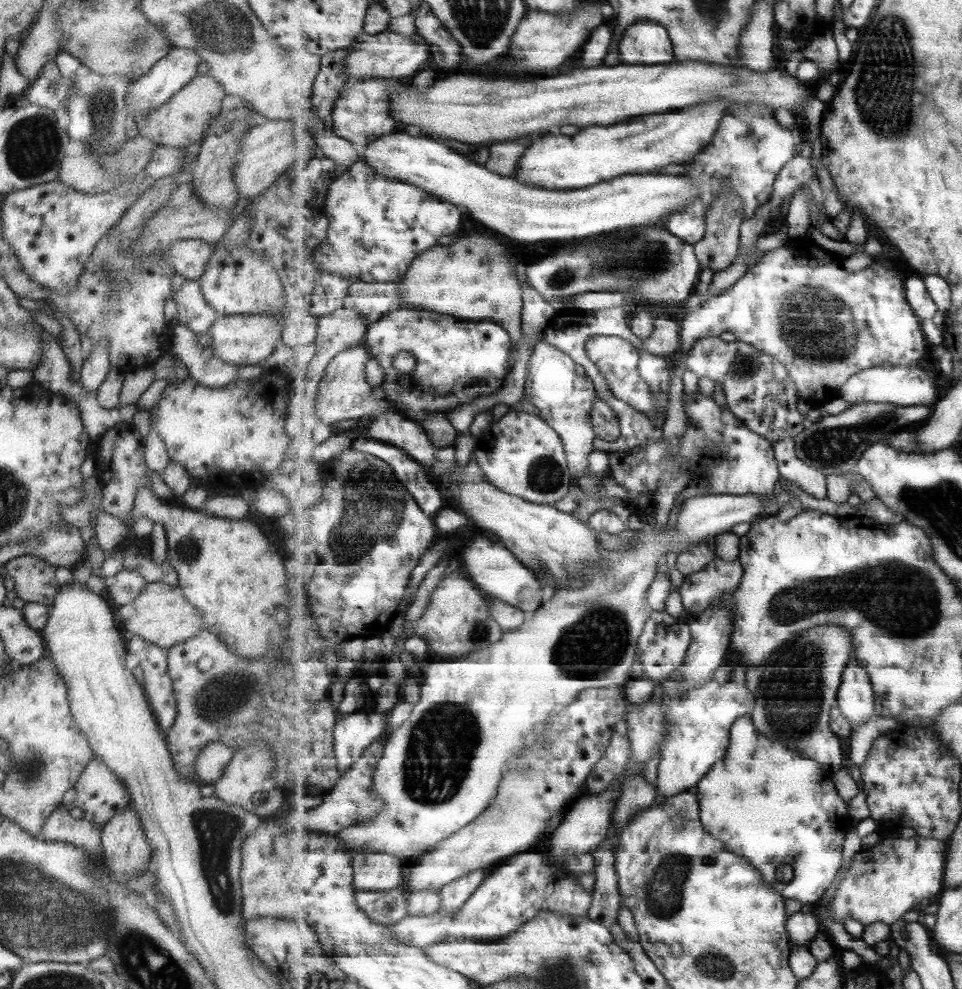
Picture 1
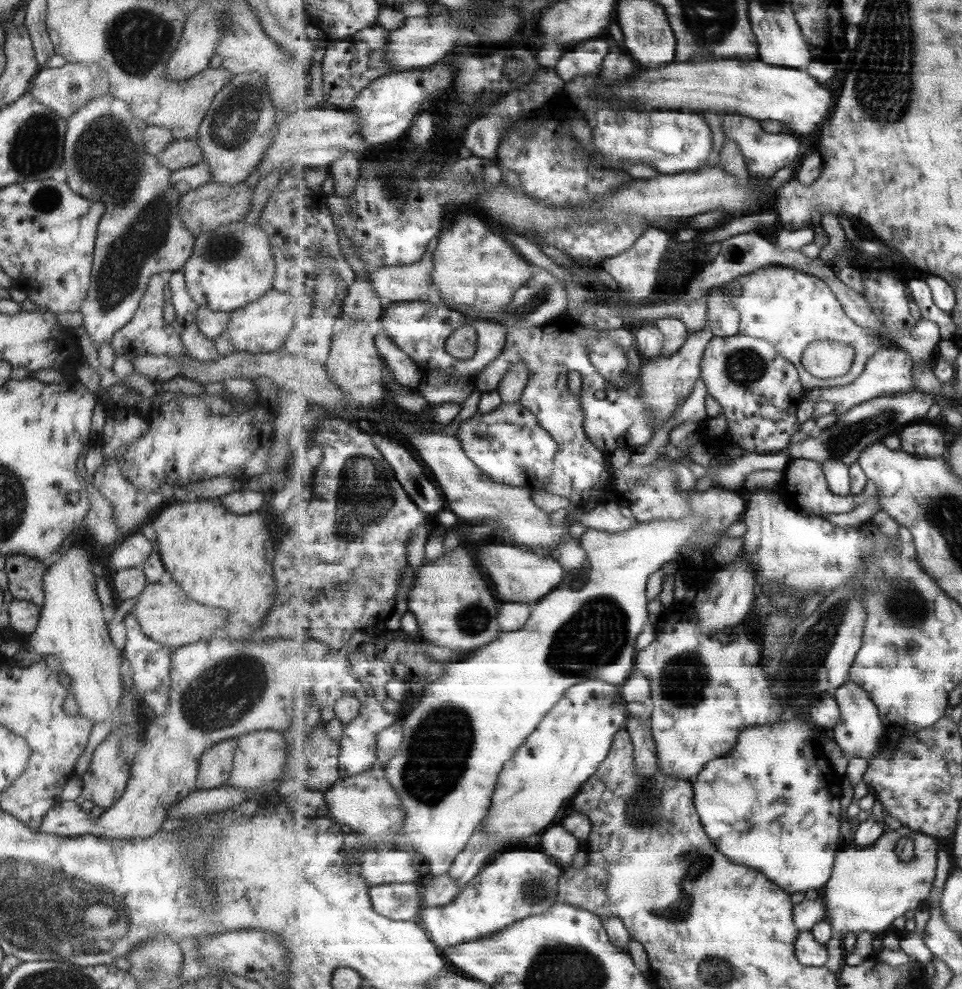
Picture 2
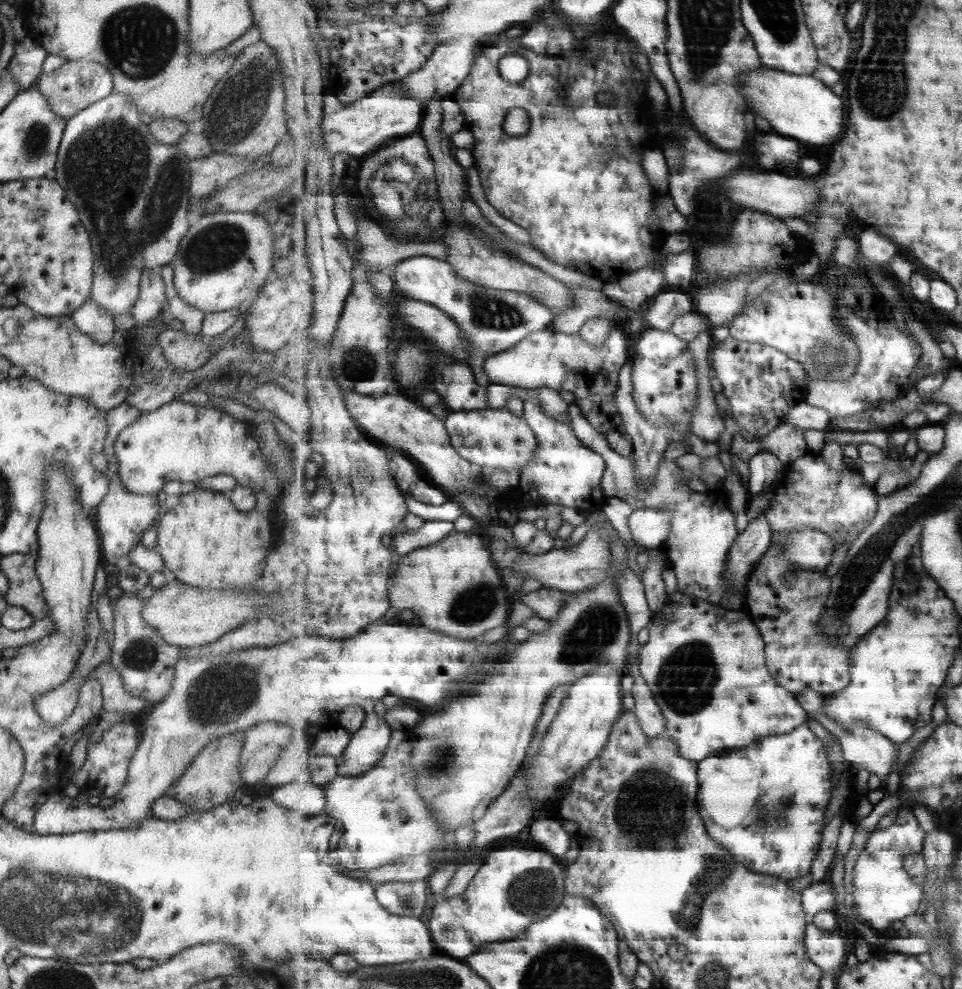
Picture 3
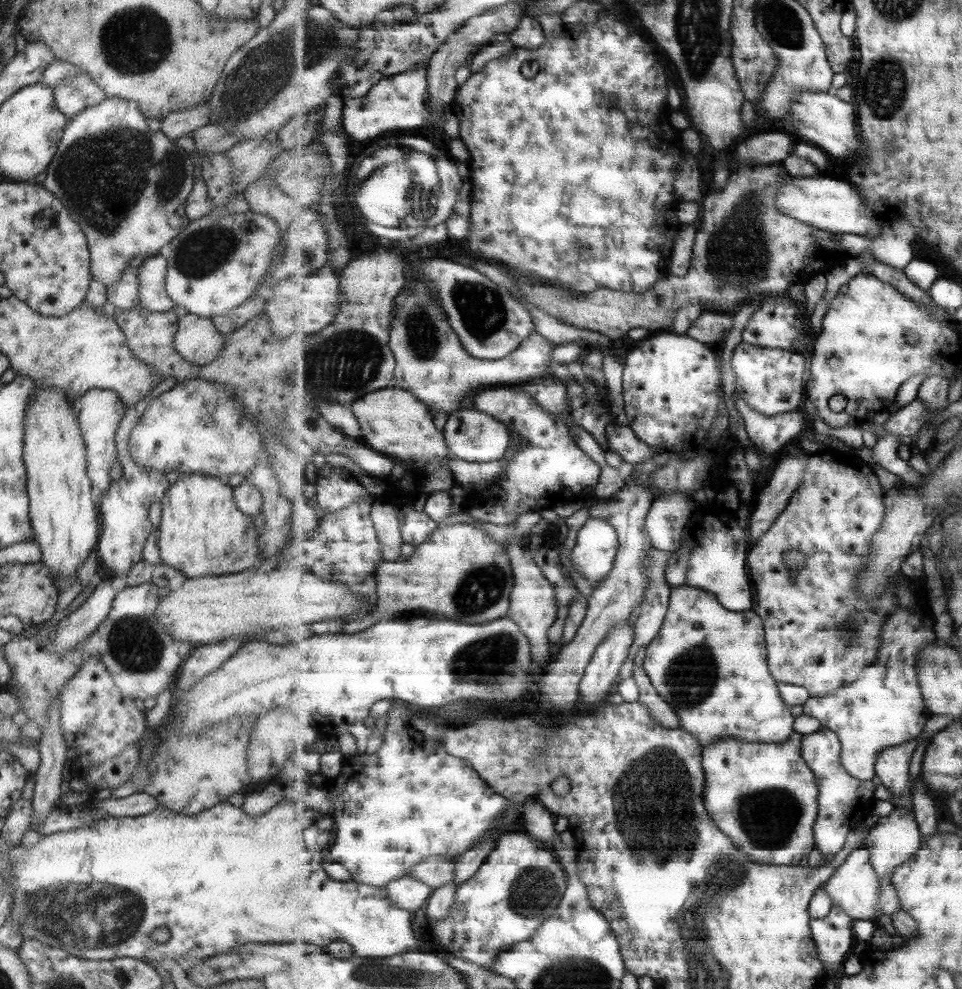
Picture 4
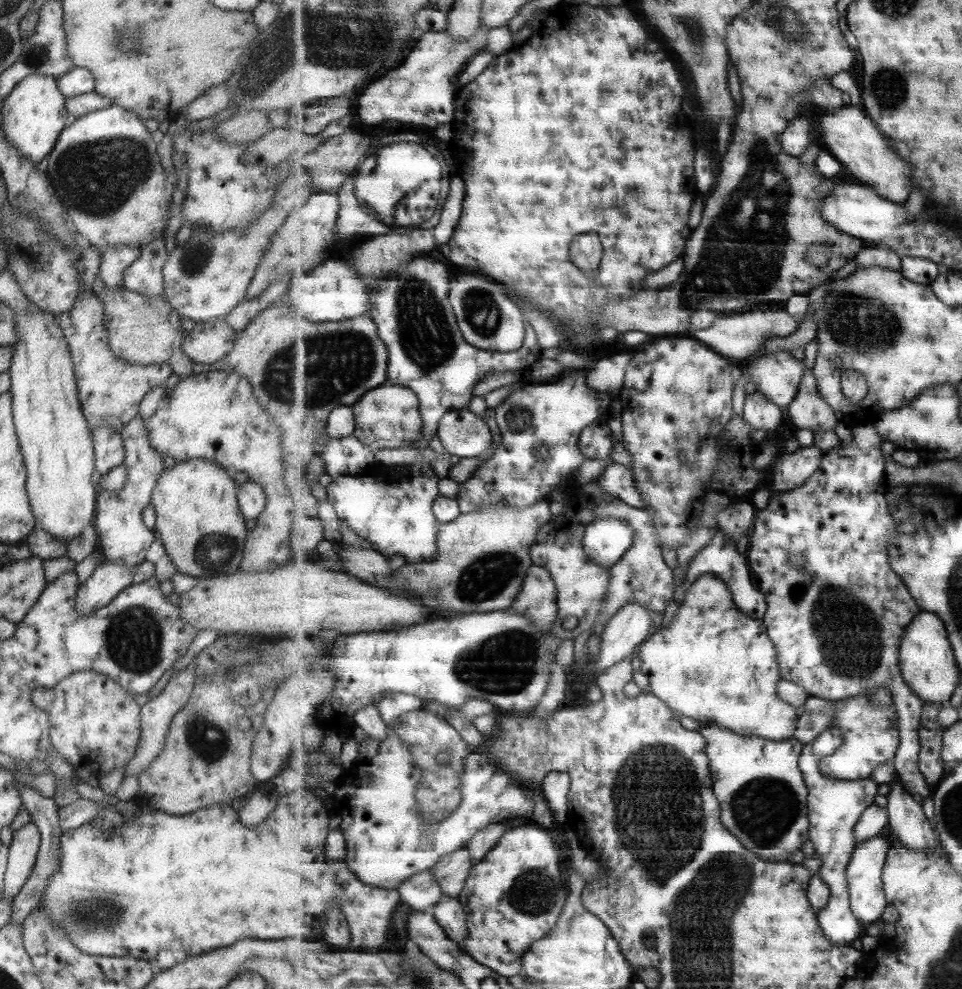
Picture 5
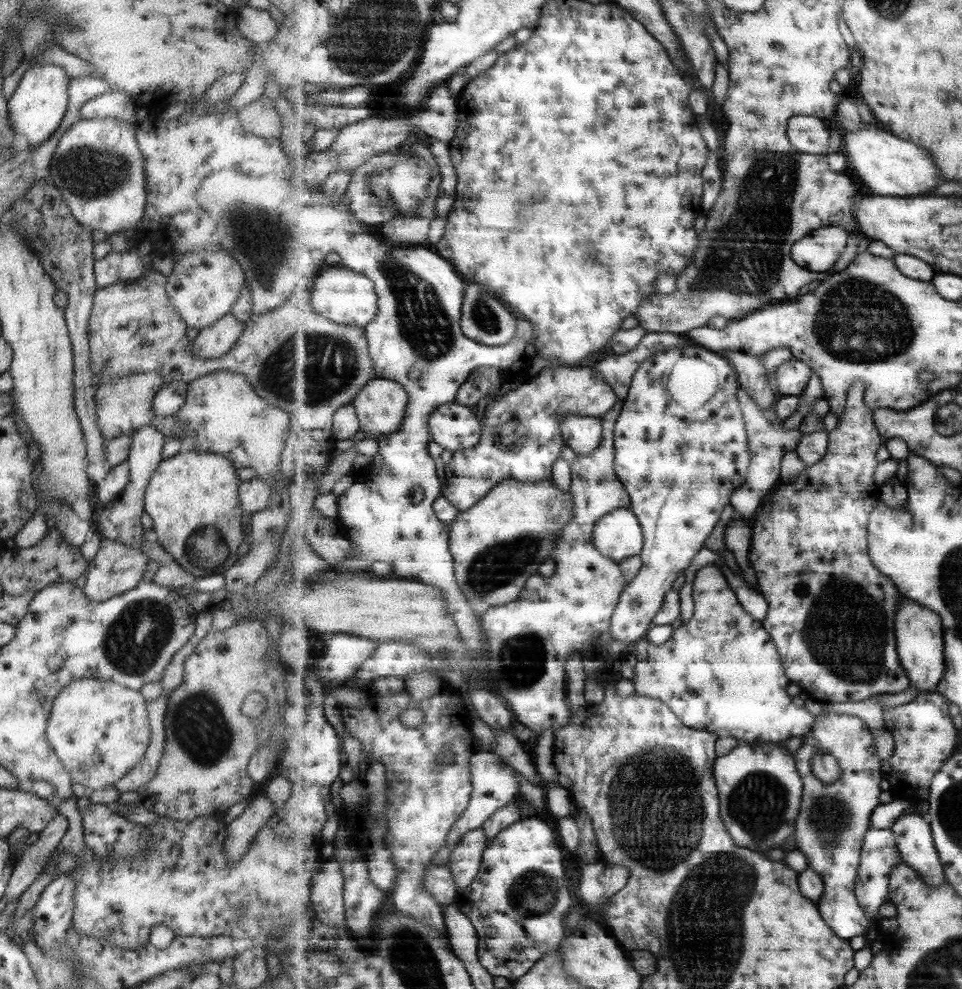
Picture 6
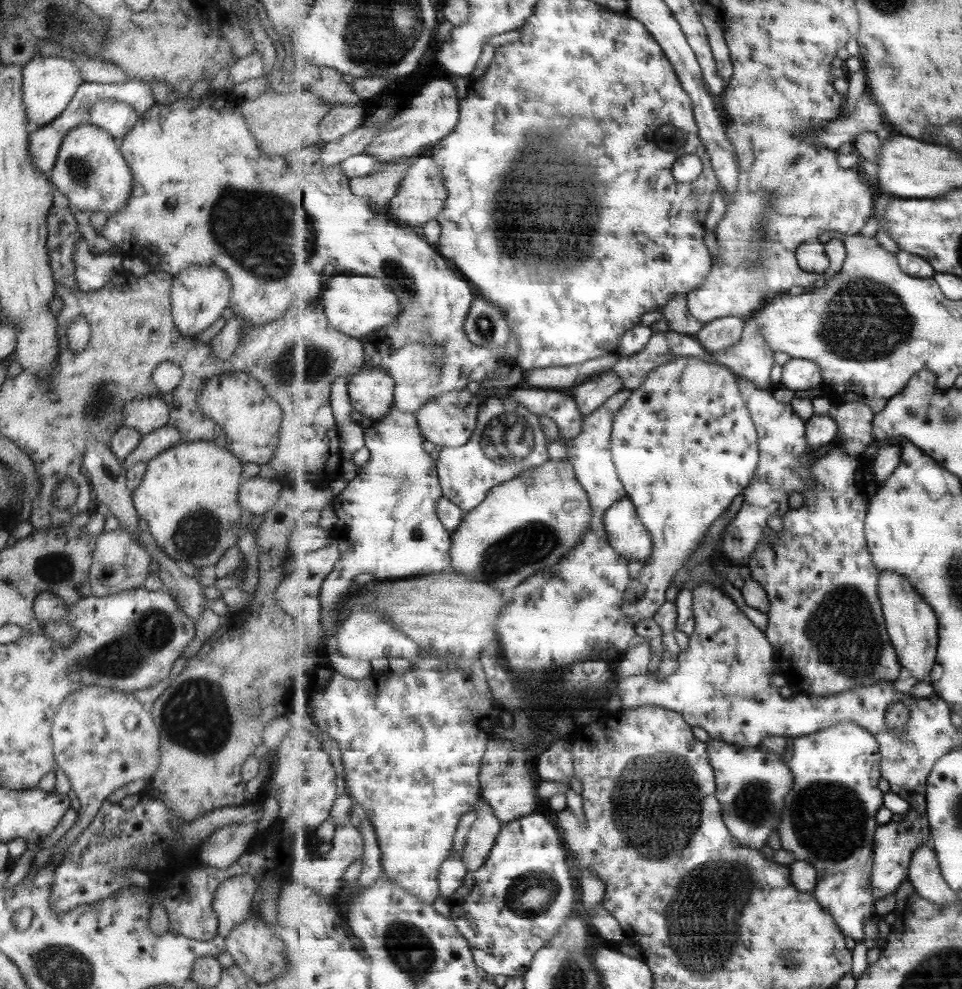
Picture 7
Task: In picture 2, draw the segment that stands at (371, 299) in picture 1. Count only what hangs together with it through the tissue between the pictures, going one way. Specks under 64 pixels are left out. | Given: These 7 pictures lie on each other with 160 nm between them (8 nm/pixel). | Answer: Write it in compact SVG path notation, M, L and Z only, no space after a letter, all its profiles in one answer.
M337 223L335 224L337 228L337 235L339 235L339 250L341 250L341 255L347 260L347 263L351 265L351 269L356 272L357 275L365 277L370 283L374 284L377 294L380 296L381 300L386 304L393 304L396 302L411 302L411 301L433 301L441 300L440 294L434 289L434 280L431 278L433 275L433 269L435 269L435 262L433 262L434 251L437 247L439 237L435 236L429 246L427 246L427 252L423 254L423 258L415 264L409 266L389 266L385 268L378 268L369 272L363 262L358 261L356 257L356 250L351 240Z

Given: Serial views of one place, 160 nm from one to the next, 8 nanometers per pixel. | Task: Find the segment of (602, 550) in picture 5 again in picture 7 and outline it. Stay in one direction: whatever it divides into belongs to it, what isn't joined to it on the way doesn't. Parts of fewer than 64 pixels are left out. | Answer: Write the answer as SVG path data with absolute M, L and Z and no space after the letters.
M623 497L606 512L610 543L627 560L647 564L654 554L654 536L642 521L635 503Z

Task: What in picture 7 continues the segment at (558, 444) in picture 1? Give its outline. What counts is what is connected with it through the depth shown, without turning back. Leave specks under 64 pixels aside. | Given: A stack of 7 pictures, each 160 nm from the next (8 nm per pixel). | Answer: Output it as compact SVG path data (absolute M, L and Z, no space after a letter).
M463 389L446 392L432 398L418 413L418 423L426 440L441 447L460 447L470 441L478 425L478 416L483 401L473 391Z

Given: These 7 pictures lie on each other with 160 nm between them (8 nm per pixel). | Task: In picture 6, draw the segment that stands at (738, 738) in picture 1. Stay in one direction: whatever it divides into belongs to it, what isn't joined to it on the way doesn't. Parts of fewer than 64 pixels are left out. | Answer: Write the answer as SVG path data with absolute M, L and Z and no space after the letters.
M771 742L738 744L727 755L718 757L714 773L718 782L722 819L739 846L767 854L772 848L780 848L789 836L793 836L804 782L791 752Z

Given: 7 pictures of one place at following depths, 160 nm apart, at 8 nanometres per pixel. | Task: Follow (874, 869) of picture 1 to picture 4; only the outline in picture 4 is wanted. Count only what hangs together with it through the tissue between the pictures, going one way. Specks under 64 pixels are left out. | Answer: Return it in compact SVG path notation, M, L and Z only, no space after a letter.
M898 807L889 816L880 818L875 828L872 828L868 833L866 847L870 850L870 859L875 865L875 870L882 878L882 896L880 896L880 906L878 906L880 912L878 912L878 916L880 914L891 916L893 913L902 909L897 889L895 889L895 885L891 882L891 877L897 866L903 864L903 862L907 862L921 848L922 838L923 835L920 831L919 823L915 818L914 811Z

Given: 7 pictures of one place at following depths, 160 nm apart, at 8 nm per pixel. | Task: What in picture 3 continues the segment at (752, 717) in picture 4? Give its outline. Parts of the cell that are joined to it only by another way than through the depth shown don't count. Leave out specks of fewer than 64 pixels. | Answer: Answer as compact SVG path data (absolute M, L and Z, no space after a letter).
M671 591L662 612L654 614L650 639L641 648L639 670L667 719L666 736L677 742L679 755L700 763L729 749L755 745L765 736L789 734L811 716L794 693L780 686L767 668L766 643L746 609L723 609L712 602Z

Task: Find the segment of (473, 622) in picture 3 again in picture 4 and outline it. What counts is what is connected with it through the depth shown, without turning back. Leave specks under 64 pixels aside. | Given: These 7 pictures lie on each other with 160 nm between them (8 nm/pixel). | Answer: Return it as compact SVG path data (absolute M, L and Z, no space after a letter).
M468 522L438 526L427 542L415 547L411 557L399 561L381 559L374 575L378 607L369 617L349 622L349 632L367 630L369 626L378 624L383 616L395 616L395 612L423 612L429 618L439 616L439 618L455 618L455 622L465 624L487 624L509 614L511 595L516 583L514 566L505 543L496 542L483 528Z

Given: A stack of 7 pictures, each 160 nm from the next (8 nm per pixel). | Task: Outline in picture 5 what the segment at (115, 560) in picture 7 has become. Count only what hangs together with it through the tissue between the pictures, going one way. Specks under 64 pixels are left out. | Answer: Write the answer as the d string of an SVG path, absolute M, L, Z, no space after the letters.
M108 558L98 563L85 582L78 585L73 606L75 612L85 616L107 606L114 596L132 583L134 569L135 566Z

